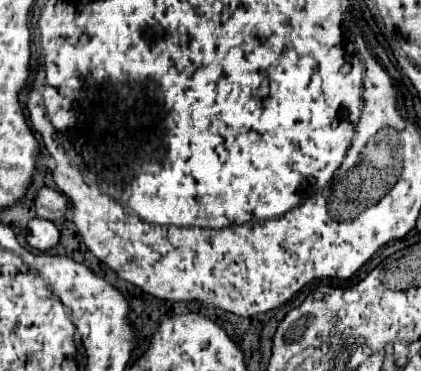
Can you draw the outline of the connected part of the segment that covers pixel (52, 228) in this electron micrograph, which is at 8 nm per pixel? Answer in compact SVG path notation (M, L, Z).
M32 219L28 223L28 235L26 235L26 241L32 249L38 249L42 253L54 249L60 241L60 231L56 229L56 225L48 219Z

